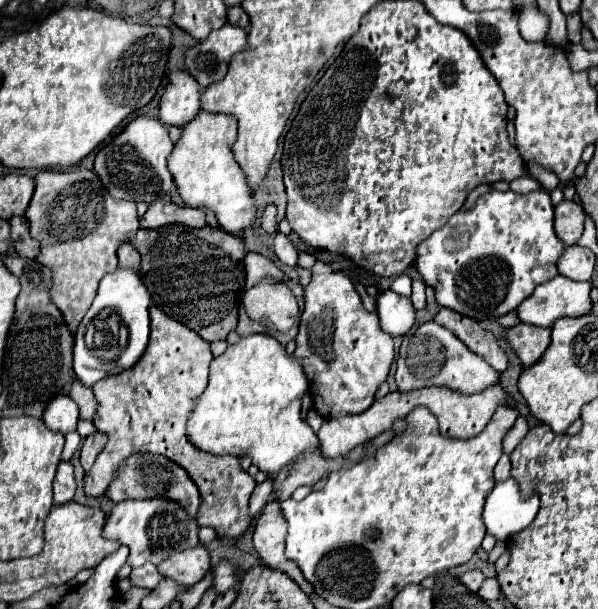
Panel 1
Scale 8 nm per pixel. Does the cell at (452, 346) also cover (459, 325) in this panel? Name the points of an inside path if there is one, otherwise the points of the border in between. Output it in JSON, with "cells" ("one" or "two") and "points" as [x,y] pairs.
{"cells":"two","points":[[433,320],[453,332],[473,354],[480,356],[500,375]]}

